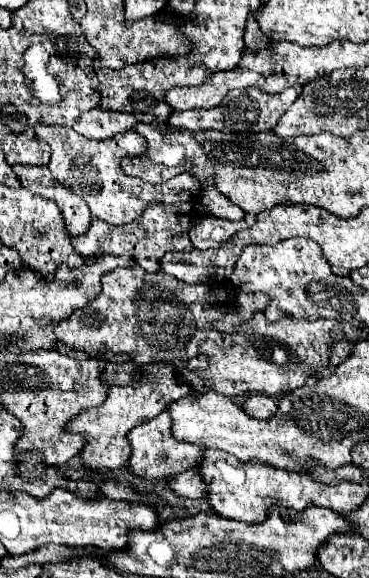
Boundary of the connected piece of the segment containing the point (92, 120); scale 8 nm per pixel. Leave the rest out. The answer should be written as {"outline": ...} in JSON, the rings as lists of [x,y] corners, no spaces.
{"outline":[[[90,109],[88,113],[82,113],[76,123],[74,123],[74,131],[88,137],[88,139],[106,139],[106,137],[114,137],[114,133],[126,133],[132,129],[134,125],[134,117],[130,117],[128,113],[114,113],[114,111],[106,111],[106,109]]]}

